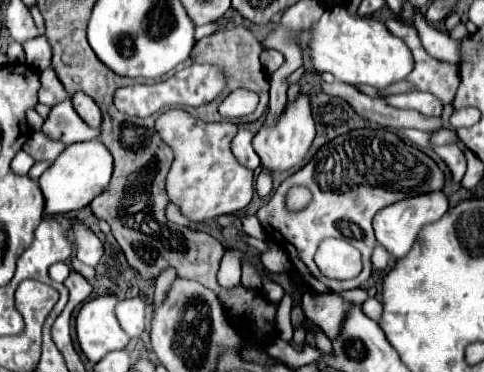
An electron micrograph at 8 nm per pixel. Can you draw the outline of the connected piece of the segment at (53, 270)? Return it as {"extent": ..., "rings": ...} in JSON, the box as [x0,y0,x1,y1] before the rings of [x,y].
{"extent":[49,263,71,283],"rings":[[[53,263],[53,267],[49,267],[49,277],[57,283],[63,283],[69,273],[71,273],[71,267],[67,263]]]}

